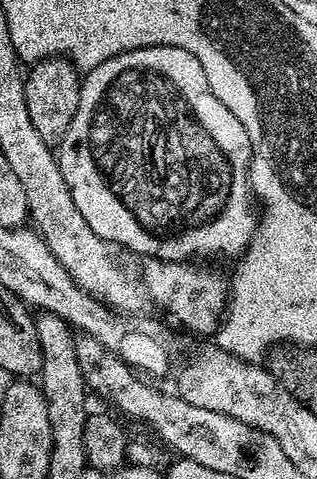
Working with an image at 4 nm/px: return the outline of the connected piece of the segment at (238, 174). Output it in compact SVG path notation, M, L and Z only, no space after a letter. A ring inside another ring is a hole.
M153 44L147 48L133 48L127 52L108 58L100 66L85 73L80 94L80 106L72 126L61 137L60 163L66 181L74 195L76 206L100 238L123 246L131 253L148 252L150 256L161 259L190 260L206 258L202 256L238 256L241 257L250 247L250 240L258 231L259 213L256 211L256 190L250 185L250 170L256 156L256 144L250 129L232 112L229 106L214 91L211 76L206 72L200 58L175 44Z

